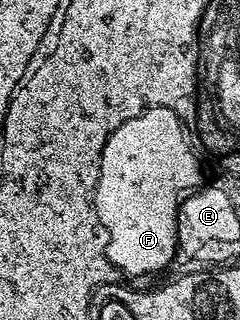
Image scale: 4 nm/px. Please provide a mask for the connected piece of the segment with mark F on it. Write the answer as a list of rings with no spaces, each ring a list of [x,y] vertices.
[[[152,105],[145,109],[134,119],[127,119],[121,123],[109,136],[108,142],[104,146],[104,152],[101,155],[100,162],[100,178],[96,186],[96,194],[93,196],[93,204],[97,214],[97,220],[100,227],[109,236],[104,243],[105,256],[118,268],[118,271],[129,274],[147,274],[163,269],[169,265],[174,256],[178,253],[177,241],[177,213],[179,212],[180,204],[185,195],[192,193],[201,183],[201,166],[199,160],[191,148],[185,130],[181,124],[180,118],[171,110],[168,105]]]

